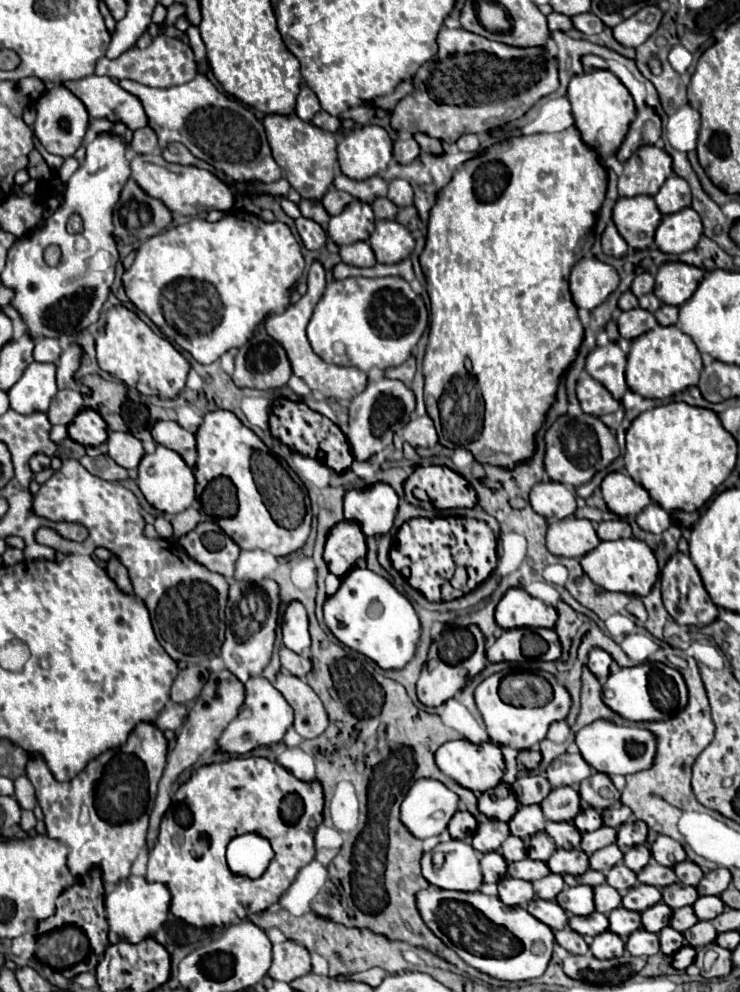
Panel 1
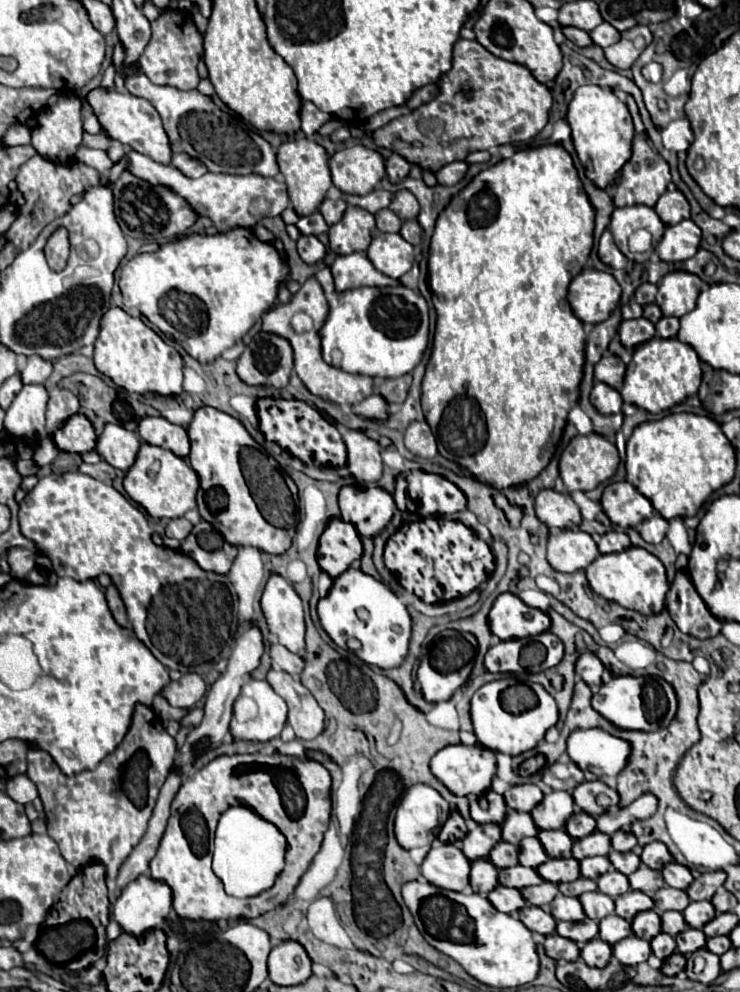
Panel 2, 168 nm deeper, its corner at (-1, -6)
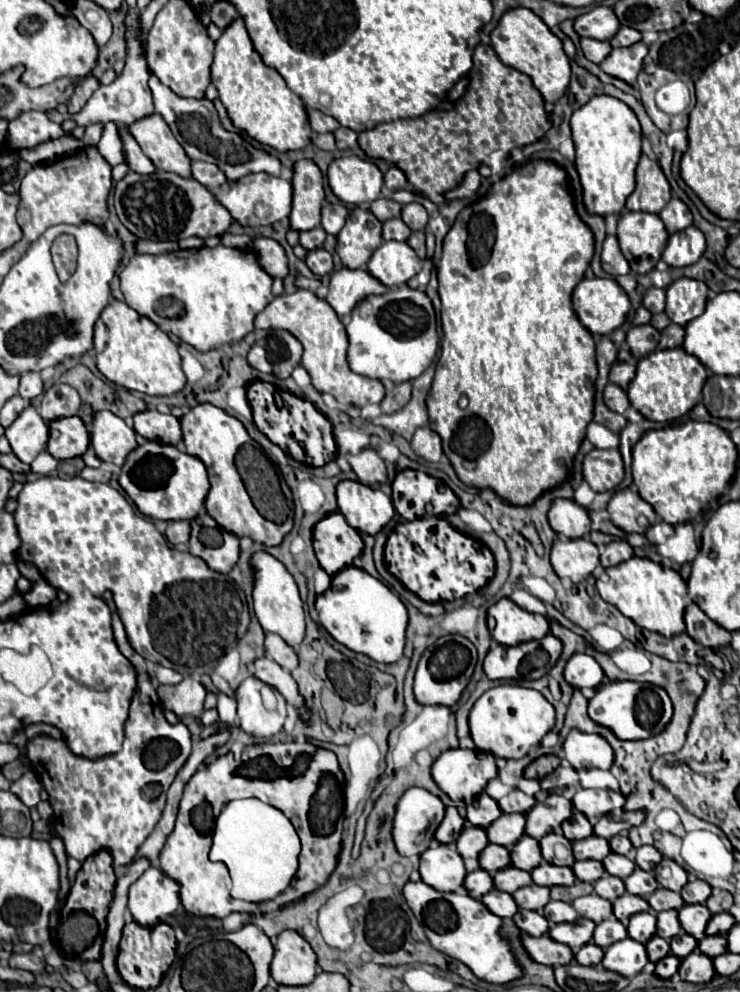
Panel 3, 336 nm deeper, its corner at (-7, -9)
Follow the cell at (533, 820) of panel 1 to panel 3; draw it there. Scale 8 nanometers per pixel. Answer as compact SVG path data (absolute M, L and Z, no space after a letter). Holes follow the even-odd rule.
M501 814L491 826L487 826L489 842L505 846L511 850L515 842L525 834L525 816L523 814Z

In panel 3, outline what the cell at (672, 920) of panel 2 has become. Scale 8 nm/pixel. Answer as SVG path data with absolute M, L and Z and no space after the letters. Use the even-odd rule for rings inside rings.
M667 910L667 912L657 914L657 936L665 938L665 940L671 940L679 932L681 932L679 914L675 910Z

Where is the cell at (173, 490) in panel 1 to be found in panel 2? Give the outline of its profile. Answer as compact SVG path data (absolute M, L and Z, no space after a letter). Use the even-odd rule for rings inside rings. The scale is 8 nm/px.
M143 443L139 447L135 463L125 471L123 487L125 487L127 495L135 503L139 503L151 517L177 519L177 517L183 517L189 509L193 509L197 505L195 493L199 489L199 477L191 469L191 465L185 459L177 457L173 451Z

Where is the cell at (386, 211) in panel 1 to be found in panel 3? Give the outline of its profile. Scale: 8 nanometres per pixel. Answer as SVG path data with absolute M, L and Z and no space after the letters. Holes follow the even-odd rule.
M391 218L383 222L383 240L407 240L411 228L401 218Z

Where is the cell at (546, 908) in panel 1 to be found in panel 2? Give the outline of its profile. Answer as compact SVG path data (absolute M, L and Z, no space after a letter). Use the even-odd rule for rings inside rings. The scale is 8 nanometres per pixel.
M525 905L523 909L519 909L519 919L523 921L523 925L535 933L541 935L551 935L555 933L555 919L553 915L549 915L549 911L541 909L541 907L533 907L533 905Z

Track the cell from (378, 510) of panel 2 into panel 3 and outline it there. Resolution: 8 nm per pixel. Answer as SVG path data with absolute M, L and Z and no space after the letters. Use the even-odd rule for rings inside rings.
M339 482L337 504L347 524L369 536L379 534L383 526L395 516L391 498L385 492L365 486L361 482Z

